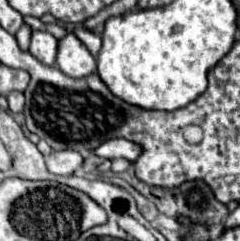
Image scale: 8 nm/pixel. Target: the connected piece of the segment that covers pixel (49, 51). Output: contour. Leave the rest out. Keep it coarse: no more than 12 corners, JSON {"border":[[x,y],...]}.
{"border":[[34,30],[30,54],[54,66],[58,40],[46,30]]}

